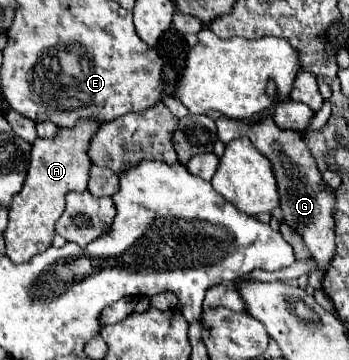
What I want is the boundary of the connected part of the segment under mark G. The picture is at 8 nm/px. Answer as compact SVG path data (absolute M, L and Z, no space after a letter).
M271 117L263 119L261 123L245 125L245 127L221 127L221 121L217 121L217 135L223 143L229 143L231 139L237 139L241 135L247 135L251 137L253 145L273 163L275 179L281 193L283 221L301 233L305 245L309 247L311 257L319 263L319 269L325 271L329 265L329 259L333 259L333 217L331 217L333 193L321 193L317 189L317 181L321 181L321 173L317 171L315 159L311 151L307 149L305 139L297 131L277 129Z

